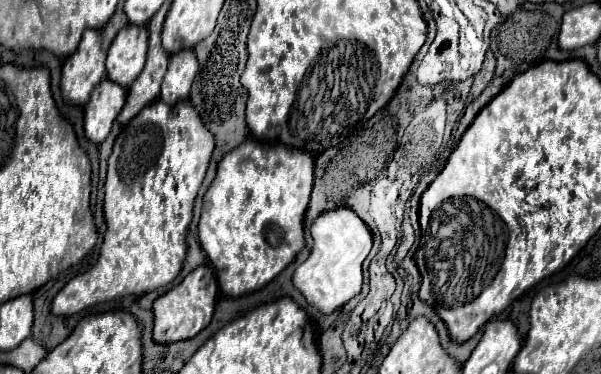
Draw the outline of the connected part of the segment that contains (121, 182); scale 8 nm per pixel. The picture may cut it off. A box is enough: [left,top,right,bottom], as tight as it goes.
[50,99,214,315]

